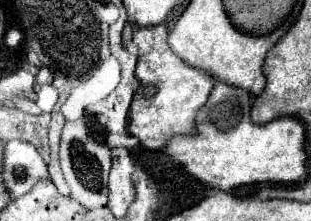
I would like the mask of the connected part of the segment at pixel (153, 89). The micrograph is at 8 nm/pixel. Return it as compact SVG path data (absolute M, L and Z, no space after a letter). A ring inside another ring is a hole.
M151 25L135 29L133 41L139 49L139 61L135 75L139 79L137 95L131 101L129 109L129 133L139 139L141 147L147 151L161 151L173 135L195 133L193 119L199 111L199 105L205 105L215 79L205 71L185 65L167 45L167 27Z

